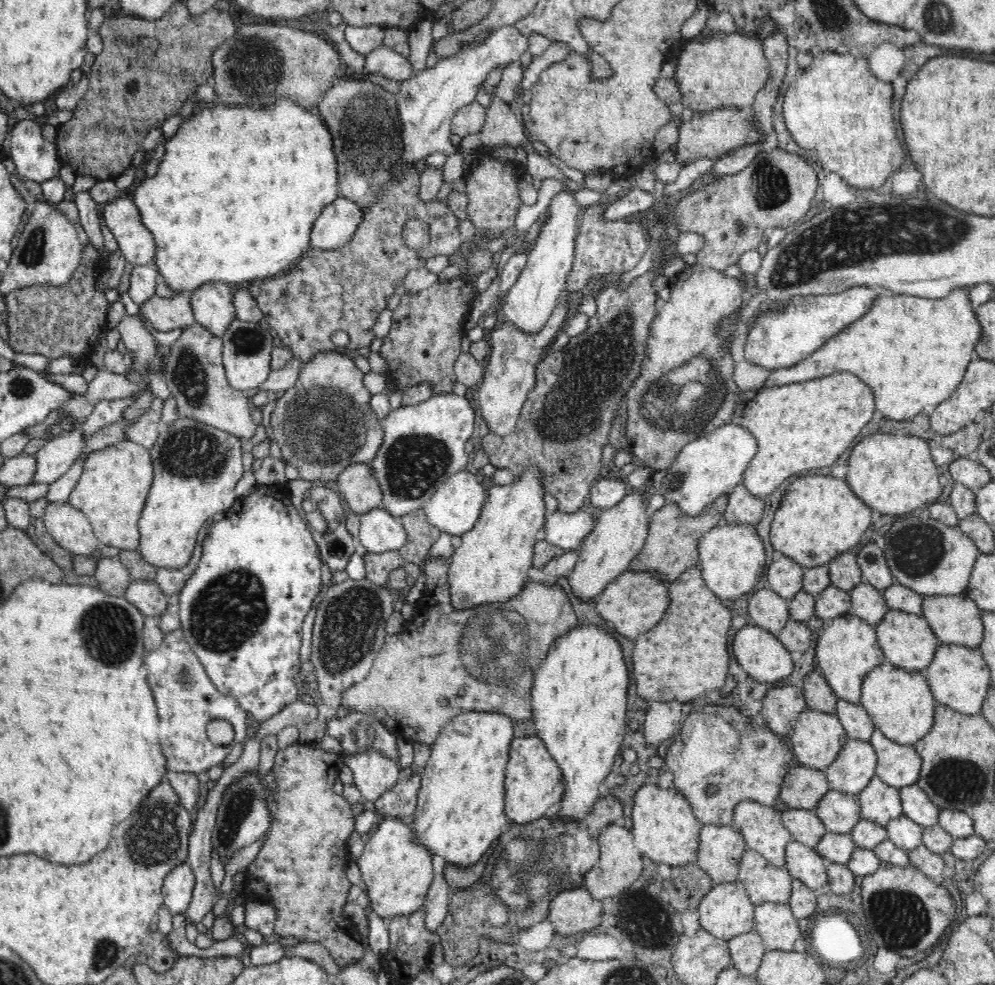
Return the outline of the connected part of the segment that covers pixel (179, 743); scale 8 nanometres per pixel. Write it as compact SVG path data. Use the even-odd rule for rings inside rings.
M162 643L144 656L144 670L148 676L148 686L152 688L158 716L158 738L162 744L168 771L200 774L222 763L231 751L231 746L216 746L206 736L206 726L212 720L228 720L234 726L236 743L246 740L247 711L230 695L222 694L206 674L200 659L193 654L192 647L176 658L172 648Z

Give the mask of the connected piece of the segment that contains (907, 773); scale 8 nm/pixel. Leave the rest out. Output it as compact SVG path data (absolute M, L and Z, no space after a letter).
M877 729L872 732L869 743L877 756L875 775L884 784L897 789L917 784L921 758L912 745L898 744Z

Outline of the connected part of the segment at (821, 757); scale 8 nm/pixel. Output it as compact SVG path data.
M810 708L797 716L788 738L795 760L819 771L824 771L835 761L848 740L846 731L835 714Z

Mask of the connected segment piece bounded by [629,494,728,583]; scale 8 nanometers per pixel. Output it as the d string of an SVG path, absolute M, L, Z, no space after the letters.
M720 495L702 513L695 516L680 513L678 504L665 503L665 506L652 516L645 543L636 558L629 564L629 570L655 572L662 581L672 583L680 578L687 568L697 566L698 539L705 532L723 523L724 510L728 506L727 495Z

